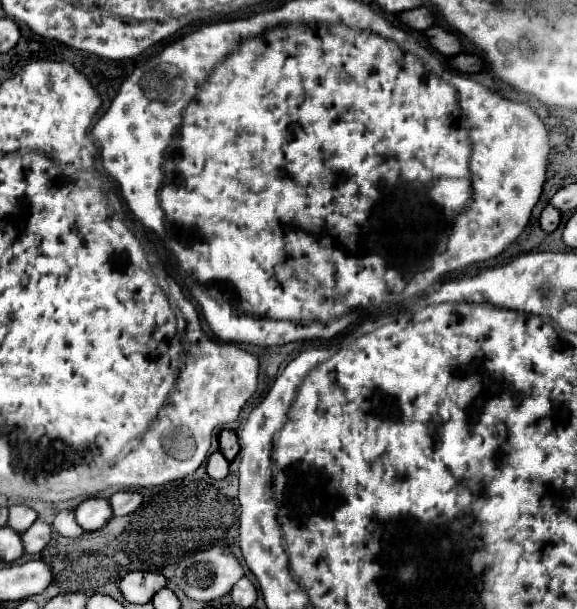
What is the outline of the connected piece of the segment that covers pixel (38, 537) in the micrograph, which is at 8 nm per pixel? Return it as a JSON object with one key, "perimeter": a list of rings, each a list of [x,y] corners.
{"perimeter":[[[40,519],[34,521],[34,525],[22,535],[24,551],[26,551],[28,555],[34,555],[34,553],[42,551],[42,549],[48,545],[50,537],[52,537],[52,527],[50,527],[48,523],[40,521]]]}

